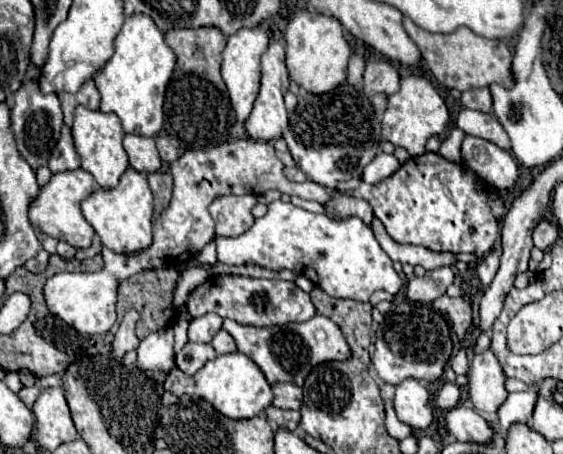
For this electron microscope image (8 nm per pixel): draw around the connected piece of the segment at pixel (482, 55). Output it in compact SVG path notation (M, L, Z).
M403 17L403 27L409 33L409 37L415 41L415 45L421 51L421 59L431 69L435 79L449 87L449 89L477 89L477 87L489 87L491 83L503 83L509 87L513 83L511 79L511 51L503 41L497 39L485 39L467 27L459 27L457 31L449 35L441 33L429 33L421 27L417 27L409 17Z

